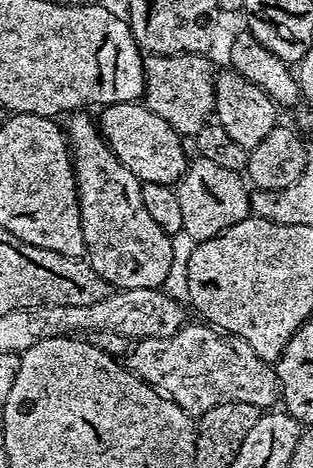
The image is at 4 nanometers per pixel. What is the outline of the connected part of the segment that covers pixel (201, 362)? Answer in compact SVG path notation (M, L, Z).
M186 322L174 335L138 339L130 346L127 366L151 389L173 399L191 417L200 417L215 405L246 403L269 409L278 402L277 373L272 363L264 363L243 341L226 335L212 325Z

